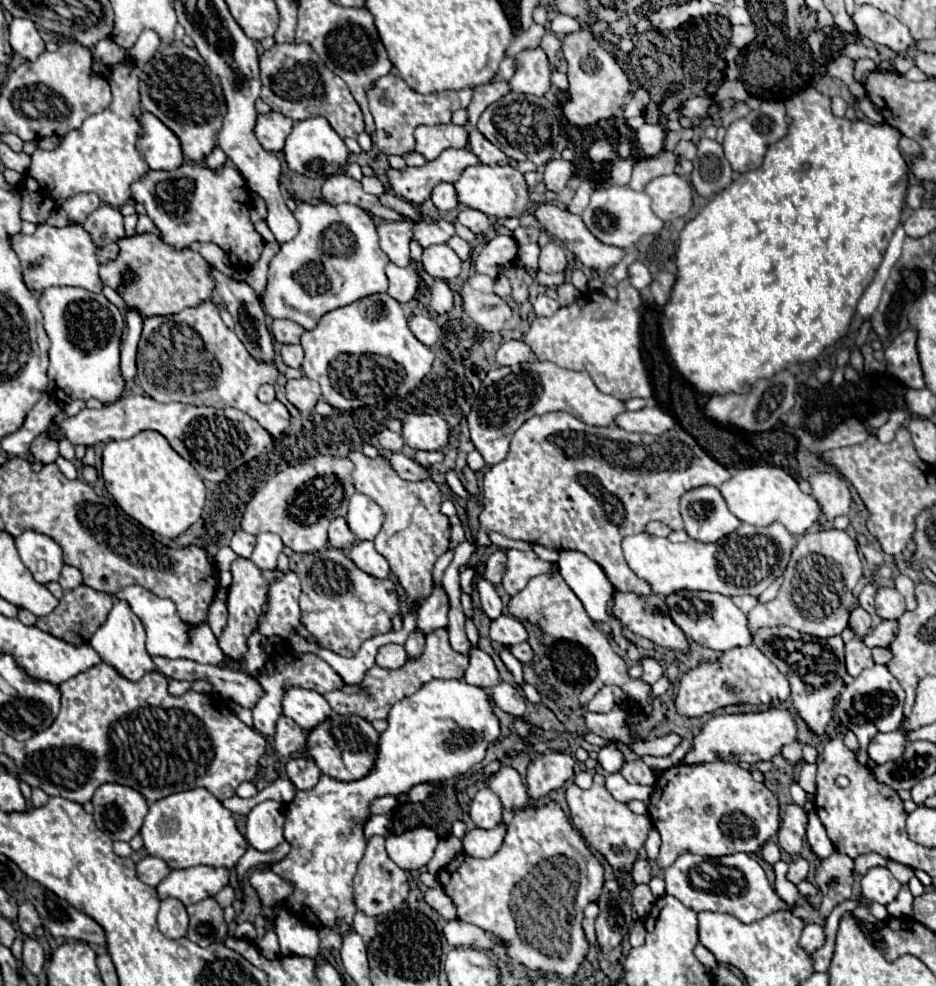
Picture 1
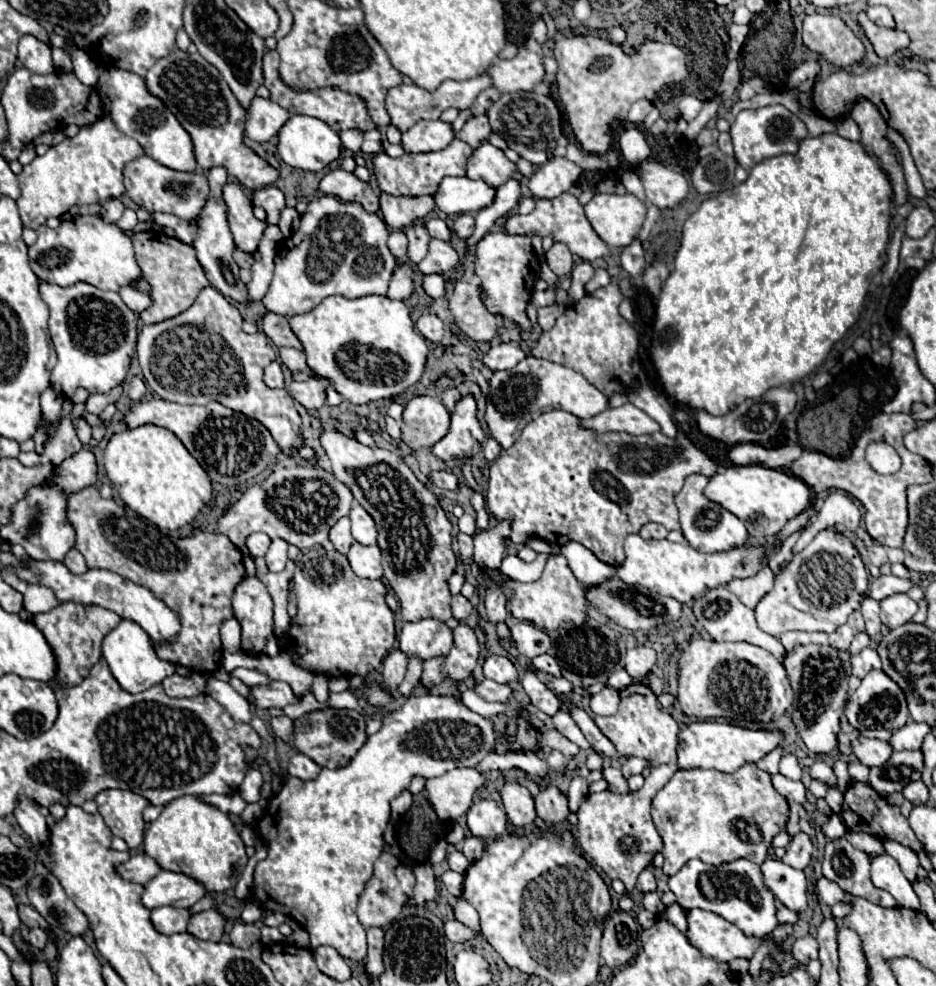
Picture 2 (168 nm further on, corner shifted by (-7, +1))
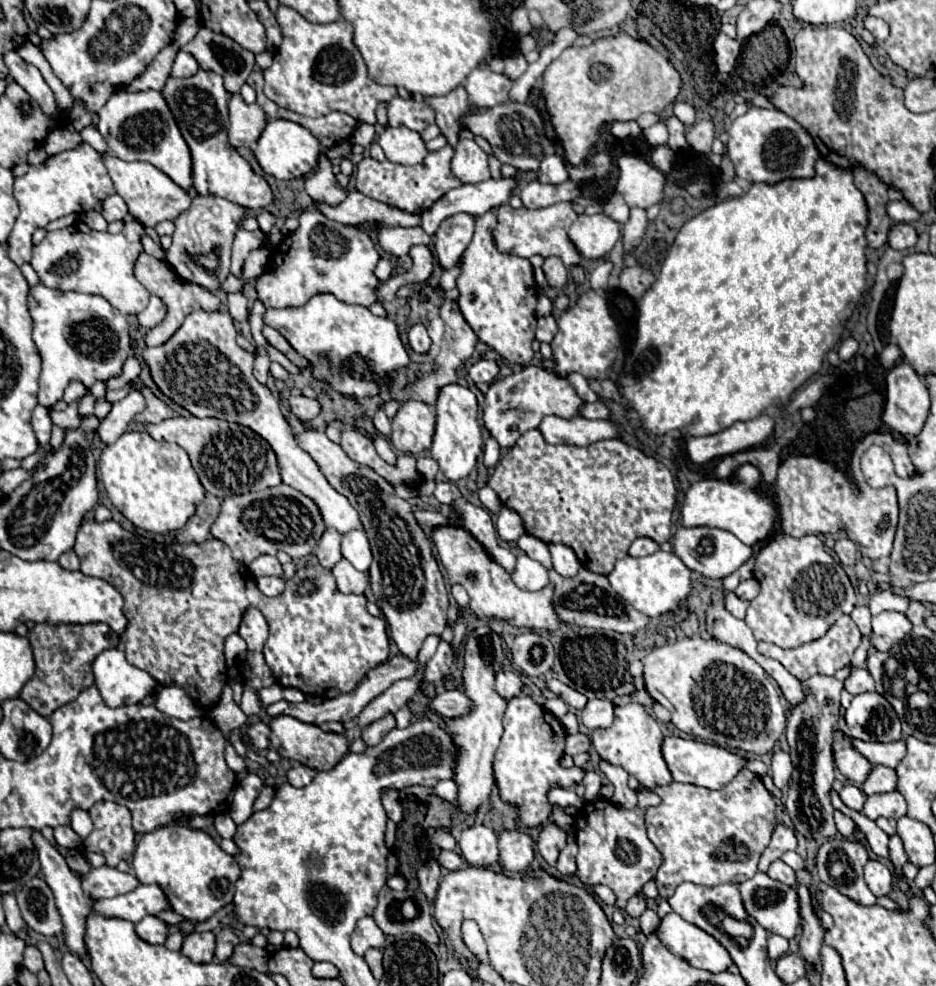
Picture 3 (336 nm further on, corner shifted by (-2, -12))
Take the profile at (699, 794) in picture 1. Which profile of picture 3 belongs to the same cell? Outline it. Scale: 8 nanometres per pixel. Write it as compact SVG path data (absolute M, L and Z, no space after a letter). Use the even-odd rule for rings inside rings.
M741 769L741 771L735 775L735 779L733 779L729 785L725 785L723 789L719 789L719 791L711 791L711 789L697 787L697 785L689 785L689 783L677 783L677 781L669 783L669 785L665 785L665 787L655 787L653 791L661 797L661 803L659 803L657 807L649 807L647 813L645 813L645 819L647 819L647 837L651 839L651 843L653 843L653 845L659 849L659 853L663 855L663 863L661 863L661 867L659 867L659 871L657 871L657 877L655 877L655 883L657 883L657 889L659 889L659 895L661 895L661 897L665 897L665 899L671 897L673 891L677 889L677 885L683 883L683 881L691 881L691 883L697 883L697 885L713 887L713 885L721 885L721 883L741 883L741 881L751 879L751 877L757 873L759 857L761 857L761 853L765 851L765 847L769 845L771 835L773 835L775 827L777 827L777 805L775 805L775 799L773 799L773 795L763 787L759 775L751 773L749 769Z

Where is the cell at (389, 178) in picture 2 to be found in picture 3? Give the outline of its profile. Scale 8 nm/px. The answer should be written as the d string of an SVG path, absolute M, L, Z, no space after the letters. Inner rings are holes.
M445 145L439 151L431 151L423 163L419 165L397 165L391 161L375 161L371 157L365 157L357 167L357 189L377 201L383 201L387 205L395 205L409 213L419 213L429 209L439 197L443 197L449 189L459 187L461 181L451 173L451 159L455 151L451 145Z

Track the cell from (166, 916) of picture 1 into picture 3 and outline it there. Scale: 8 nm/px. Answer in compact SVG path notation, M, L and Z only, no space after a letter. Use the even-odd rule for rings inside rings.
M143 917L139 923L135 923L135 931L137 935L153 945L163 945L167 939L167 923L161 921L159 917Z

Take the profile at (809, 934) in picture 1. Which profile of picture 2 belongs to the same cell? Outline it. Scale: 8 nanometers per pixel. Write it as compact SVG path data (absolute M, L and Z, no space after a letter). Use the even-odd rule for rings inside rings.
M804 936L804 938L796 940L790 954L800 966L806 966L810 960L816 960L818 958L818 942L816 942L816 938L814 936Z

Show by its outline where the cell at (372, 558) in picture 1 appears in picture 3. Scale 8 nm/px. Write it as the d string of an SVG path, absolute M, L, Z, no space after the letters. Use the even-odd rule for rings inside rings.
M341 559L333 569L333 575L337 579L337 587L341 593L365 593L369 587L369 575L355 569L347 559Z

